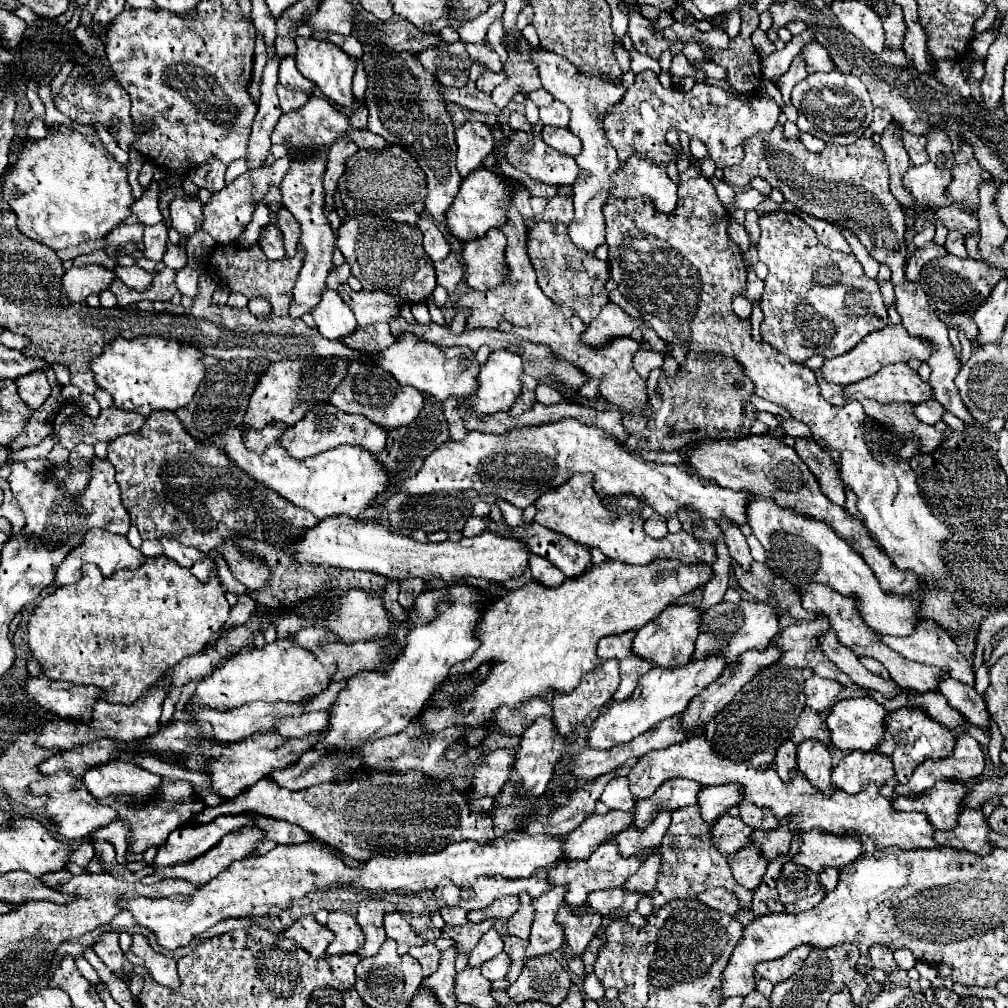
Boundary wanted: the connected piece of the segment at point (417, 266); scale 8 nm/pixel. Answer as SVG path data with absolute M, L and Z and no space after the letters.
M346 218L340 226L336 246L342 250L352 268L352 276L360 280L364 290L380 290L404 296L410 302L424 302L436 288L436 270L422 248L422 234L416 226L390 222L388 218Z

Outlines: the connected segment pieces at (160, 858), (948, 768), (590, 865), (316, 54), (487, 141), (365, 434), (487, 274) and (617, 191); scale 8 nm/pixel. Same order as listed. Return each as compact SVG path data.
M244 814L236 816L220 816L208 824L196 824L196 826L184 826L180 830L172 832L172 838L168 838L168 844L160 846L156 854L156 862L152 862L152 868L166 868L182 862L190 862L204 852L208 852L212 846L216 846L228 832L240 830L242 826L252 826L252 820Z
M960 736L952 756L942 760L926 760L914 770L906 784L896 786L896 794L916 796L934 786L936 780L968 782L984 772L984 752L972 736Z
M608 840L604 844L600 844L588 858L584 860L560 860L552 866L552 870L548 872L548 880L550 884L566 884L568 886L568 894L566 894L566 902L572 904L572 906L578 906L578 904L584 904L588 894L594 892L594 890L602 890L602 888L616 888L616 886L622 886L628 876L632 876L638 866L650 856L650 854L656 854L658 848L644 848L640 854L634 854L634 856L628 856L624 858L618 850L618 844L616 840Z
M296 38L296 66L302 72L302 76L306 76L308 80L312 80L322 92L324 96L328 96L330 100L334 100L340 106L352 106L352 78L354 78L354 70L356 70L356 62L338 46L334 46L328 40L318 40L318 38Z
M468 120L456 130L456 144L458 144L458 172L466 178L470 172L482 166L484 158L494 152L494 136L490 126L478 120Z
M324 404L324 406L312 408L294 426L288 426L288 430L284 432L284 438L280 440L280 444L288 450L288 454L292 454L292 458L300 458L300 460L314 458L314 456L318 456L326 450L332 450L336 446L342 446L342 444L360 446L360 448L368 450L370 454L378 454L386 446L386 430L382 426L376 426L376 424L368 422L368 418L364 418L364 416L346 414L346 412L338 410L332 404Z
M498 228L488 230L484 238L476 238L464 244L462 258L466 262L466 280L474 290L490 290L500 286L510 268L504 260L506 238Z
M632 156L624 170L616 172L616 186L612 194L616 198L648 198L656 210L670 214L676 210L676 184L668 178L666 170L654 166L652 162Z

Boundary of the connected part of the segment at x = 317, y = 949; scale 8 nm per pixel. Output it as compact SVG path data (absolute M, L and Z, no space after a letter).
M300 916L284 930L284 936L292 938L300 948L308 950L316 958L324 956L328 944L334 940L334 932L324 924L318 924L314 916Z

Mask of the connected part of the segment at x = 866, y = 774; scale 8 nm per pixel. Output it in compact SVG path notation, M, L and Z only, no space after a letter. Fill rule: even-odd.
M850 752L842 758L842 762L832 770L832 782L848 792L860 792L868 782L882 786L886 780L894 778L892 758L880 752Z

